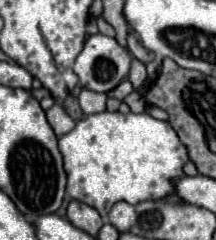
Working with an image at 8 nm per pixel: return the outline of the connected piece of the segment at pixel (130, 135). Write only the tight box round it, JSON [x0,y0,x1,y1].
[58,112,190,218]

